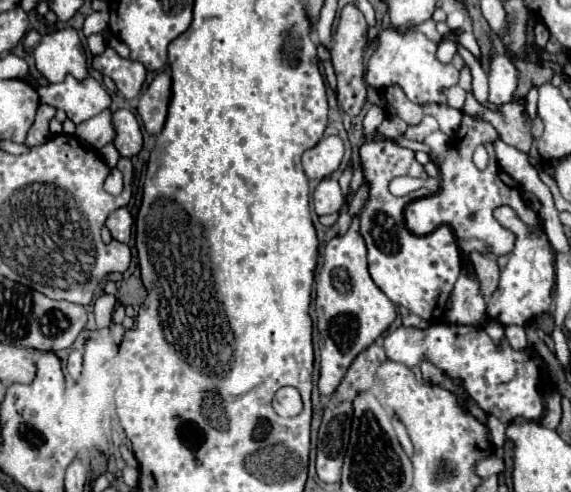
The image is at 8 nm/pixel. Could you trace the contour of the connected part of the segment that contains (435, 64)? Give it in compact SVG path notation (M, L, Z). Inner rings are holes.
M387 28L379 34L379 46L367 62L365 82L373 88L403 88L405 96L411 102L427 104L427 102L447 102L447 96L441 94L441 88L451 88L459 80L459 72L451 64L441 64L437 60L437 44L427 36L417 32L403 32L399 28Z

